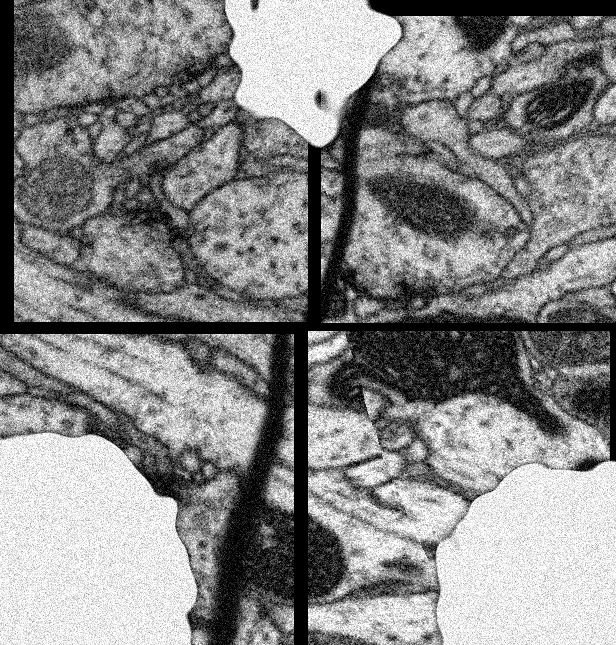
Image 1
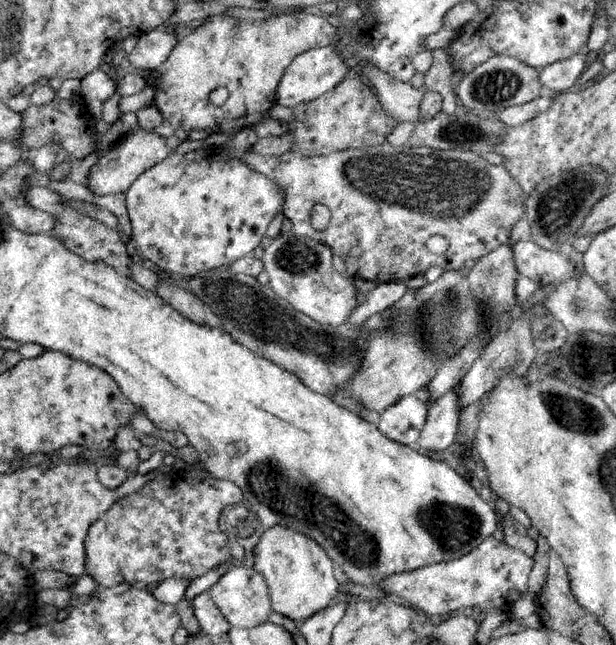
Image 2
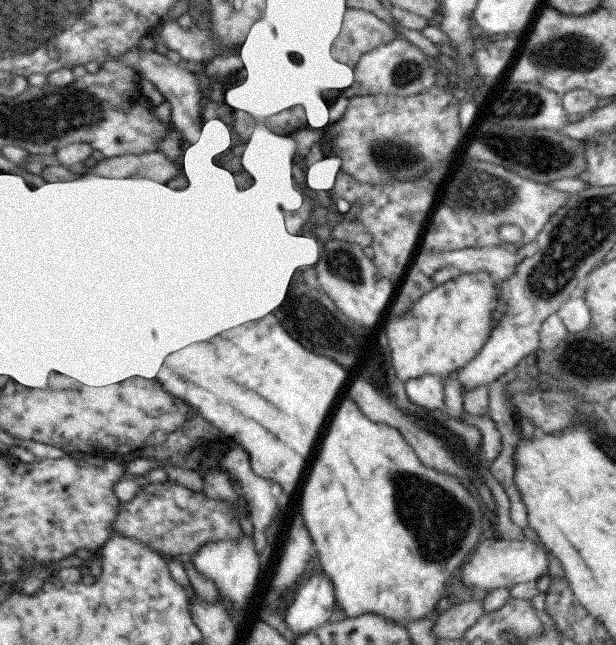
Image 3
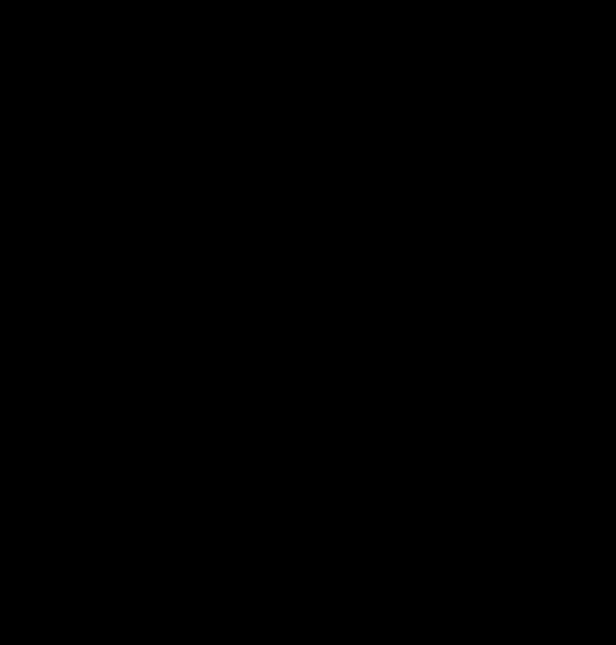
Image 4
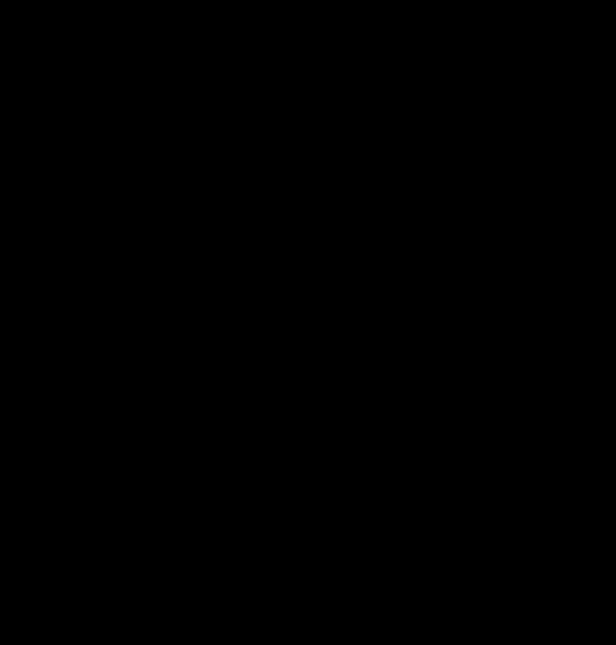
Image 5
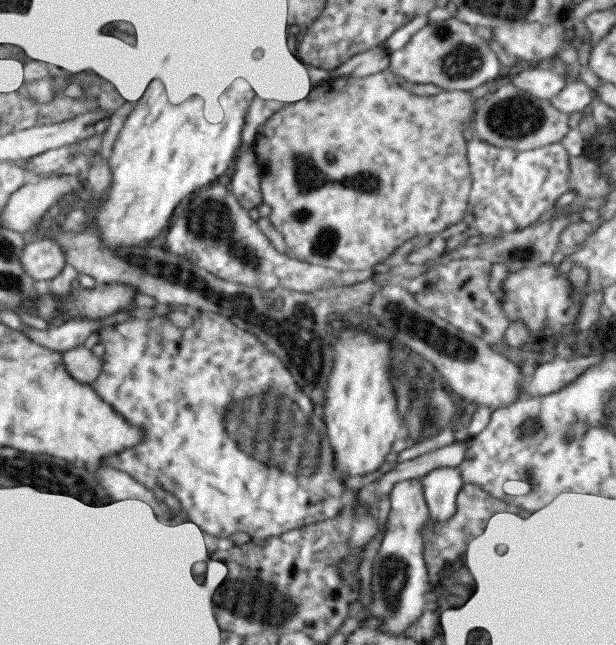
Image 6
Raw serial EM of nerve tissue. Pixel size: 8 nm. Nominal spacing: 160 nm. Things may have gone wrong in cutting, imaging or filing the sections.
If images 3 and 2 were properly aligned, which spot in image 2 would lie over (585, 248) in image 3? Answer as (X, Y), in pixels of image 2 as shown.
(574, 222)

